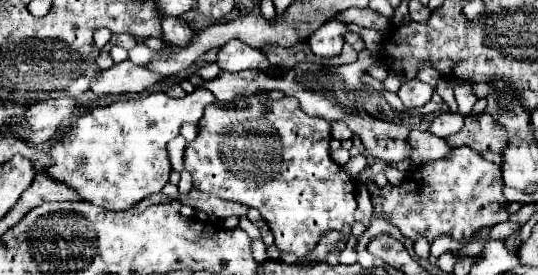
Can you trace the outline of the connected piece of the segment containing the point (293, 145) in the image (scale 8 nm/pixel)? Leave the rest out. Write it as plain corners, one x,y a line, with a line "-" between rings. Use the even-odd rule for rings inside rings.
257,91
255,95
249,95
245,97
245,107
241,107
239,111
235,111
235,107
231,107
231,103
223,103
223,107
207,107
207,111
203,113
203,119
199,121
199,135
197,139
193,139
191,143
187,143
187,149
185,149
185,169
191,173
193,177
193,187
197,191
203,191
203,193
213,193
213,195
219,195
223,199
231,199
231,201
239,201
247,207
253,207
261,213
261,217
265,219
265,223
271,227
273,235
275,235
275,245
285,251
285,253
295,253
297,257
303,257
307,255
309,251
315,249
315,245
319,243
321,235
325,231
341,231
345,225
353,225
355,223
355,209
357,209
357,201
355,201
355,181
351,181
351,177
345,173
343,167
339,167
333,159
331,159
331,153
329,153
329,129
331,125
325,121
325,119
319,119
319,117
309,117
301,111
297,99
291,99
291,97
283,97
279,101
273,101
267,91
-
263,175
273,175
269,181
263,181

